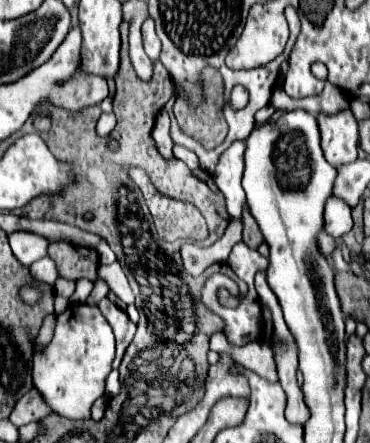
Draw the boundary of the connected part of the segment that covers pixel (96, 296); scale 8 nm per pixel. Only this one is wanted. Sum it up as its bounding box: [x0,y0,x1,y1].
[86,280,109,305]

